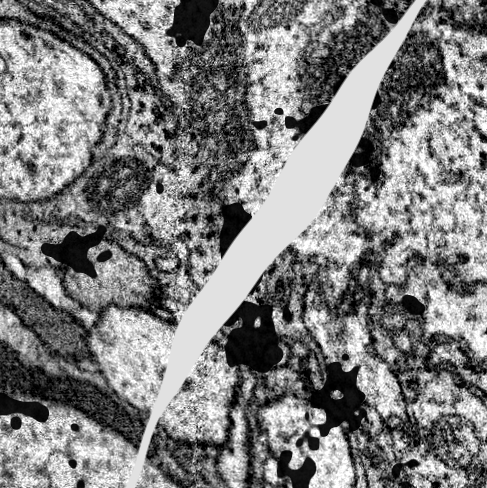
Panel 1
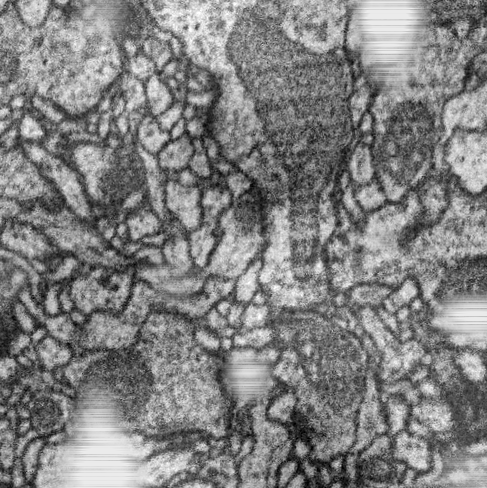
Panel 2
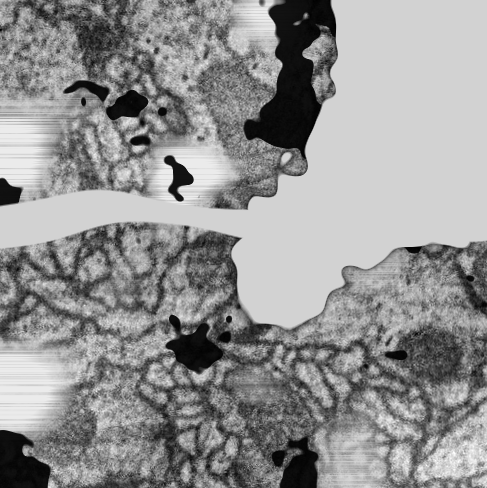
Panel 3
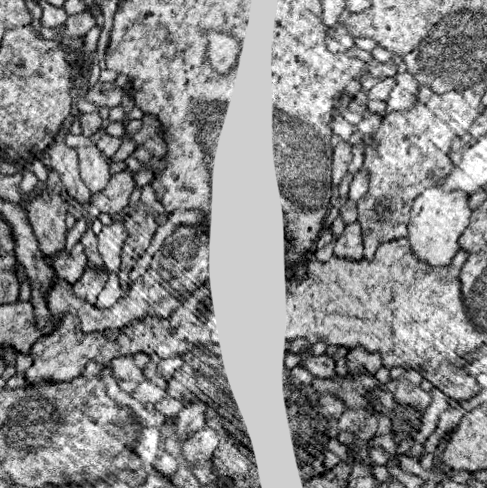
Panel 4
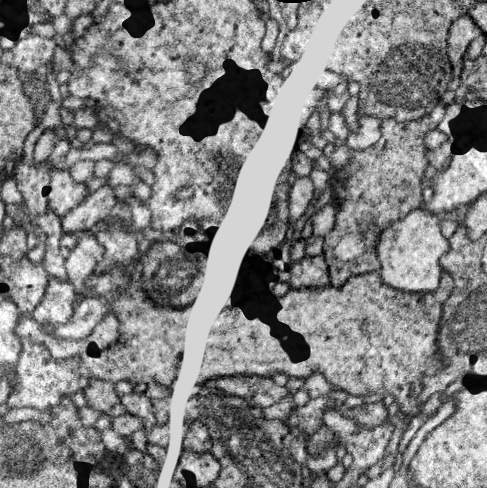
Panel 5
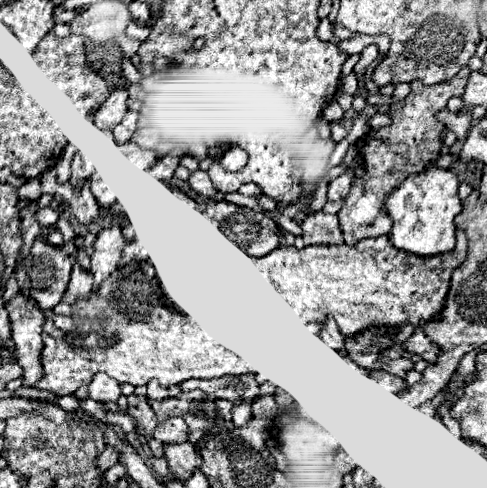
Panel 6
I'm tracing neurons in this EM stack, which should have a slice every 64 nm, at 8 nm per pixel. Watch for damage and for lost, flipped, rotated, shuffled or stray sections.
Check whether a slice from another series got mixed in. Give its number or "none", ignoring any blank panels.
1

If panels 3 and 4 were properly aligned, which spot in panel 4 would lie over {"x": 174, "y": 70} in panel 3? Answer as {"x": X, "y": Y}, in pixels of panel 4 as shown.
{"x": 153, "y": 93}

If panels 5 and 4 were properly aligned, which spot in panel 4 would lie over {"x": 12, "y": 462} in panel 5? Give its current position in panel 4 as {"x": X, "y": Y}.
{"x": 19, "y": 429}

